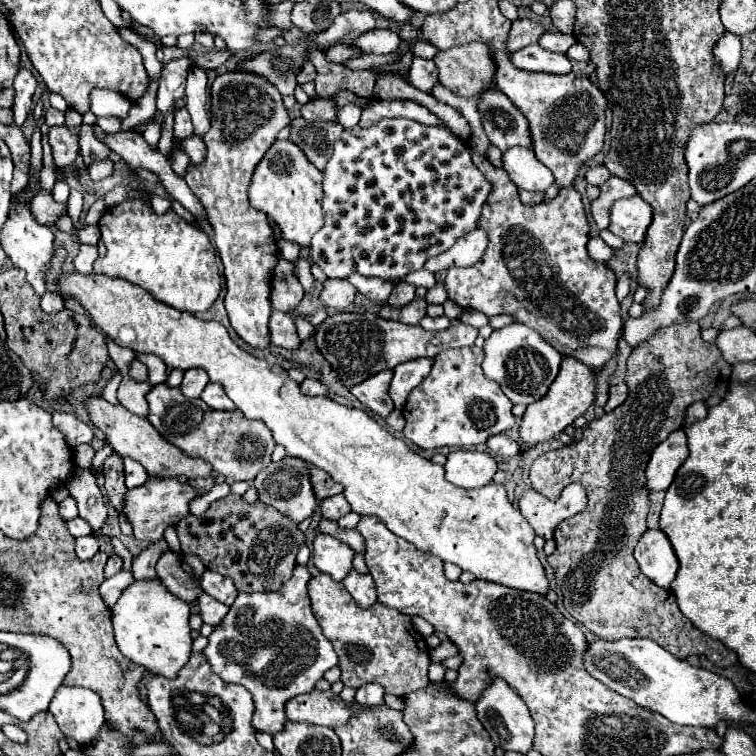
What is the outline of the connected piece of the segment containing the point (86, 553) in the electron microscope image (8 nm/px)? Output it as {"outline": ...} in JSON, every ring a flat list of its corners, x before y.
{"outline":[[91,534,91,536,83,536,83,538,77,538,77,546,75,546,75,552,81,560,89,560,97,554,99,550,99,540]]}

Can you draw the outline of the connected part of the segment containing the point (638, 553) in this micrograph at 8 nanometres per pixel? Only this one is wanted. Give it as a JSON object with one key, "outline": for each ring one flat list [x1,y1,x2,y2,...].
{"outline":[[647,530,643,534,635,546,635,560,649,580,661,588,671,588,671,582,679,570,679,562,661,530]]}

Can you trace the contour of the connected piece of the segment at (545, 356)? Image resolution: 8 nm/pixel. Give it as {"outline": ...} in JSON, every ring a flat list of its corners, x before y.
{"outline":[[509,324,501,330,495,330,485,340,483,372,489,380,495,380,501,386,501,390,513,404,529,406,547,394,549,386,559,374,561,358,563,356,551,344,547,344,535,330,523,324]]}

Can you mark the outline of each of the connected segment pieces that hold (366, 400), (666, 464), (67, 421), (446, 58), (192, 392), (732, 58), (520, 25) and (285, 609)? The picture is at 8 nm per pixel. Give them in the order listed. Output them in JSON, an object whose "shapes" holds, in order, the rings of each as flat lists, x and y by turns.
{"shapes":[[[383,370,379,374,367,378,365,382,353,386,351,394,357,400,361,400,371,412,375,412,381,418,385,418,393,410,393,400,387,394,391,378,393,378,393,370]],[[675,430,669,434,667,440,663,440,651,454,651,460,647,464,645,476,647,476,647,488,653,490,667,490,667,486,673,482,675,470,685,462,689,450,687,450,687,436,683,430]],[[53,412,53,426,63,434,71,448,93,440,93,430,87,424,83,424,75,414]],[[471,42,439,50,433,58,439,68,439,84,459,96,477,94,495,76,495,58,489,44]],[[197,368,197,370,187,370,185,372,185,378,183,378,179,388,187,398,199,398,207,384,209,384,209,376,205,374,205,370]],[[731,32,723,34,723,38,715,44,713,54,717,56,717,60,721,62,725,72,733,72,739,66,739,60,741,60,741,40,739,40,739,36,735,36]],[[515,20,511,24,511,30,509,30,507,48,509,50,519,50,523,46,535,44,535,42,539,42,539,36,543,32,547,32,547,30,539,22,533,22,533,20]],[[295,566,293,576,277,592,241,592,225,620,211,632,209,644,203,650,221,680,241,684,253,694,253,726,257,732,277,734,287,720,285,702,311,692,315,682,329,668,337,666,337,654,321,634,321,626,311,612,307,596,309,578,305,566]]]}

